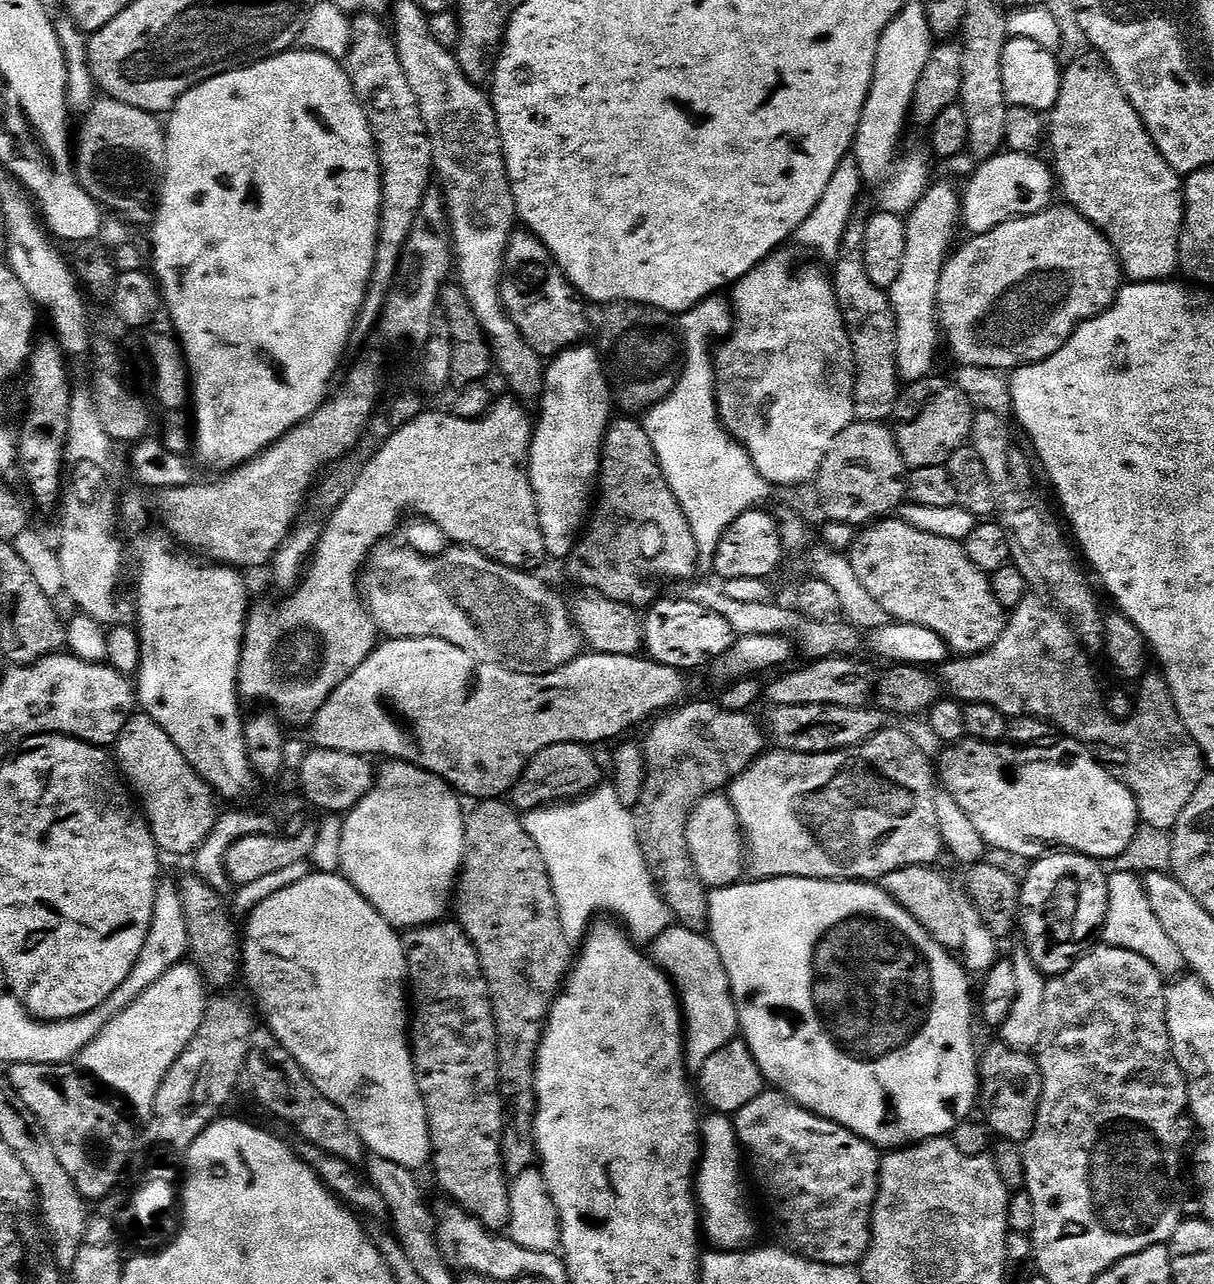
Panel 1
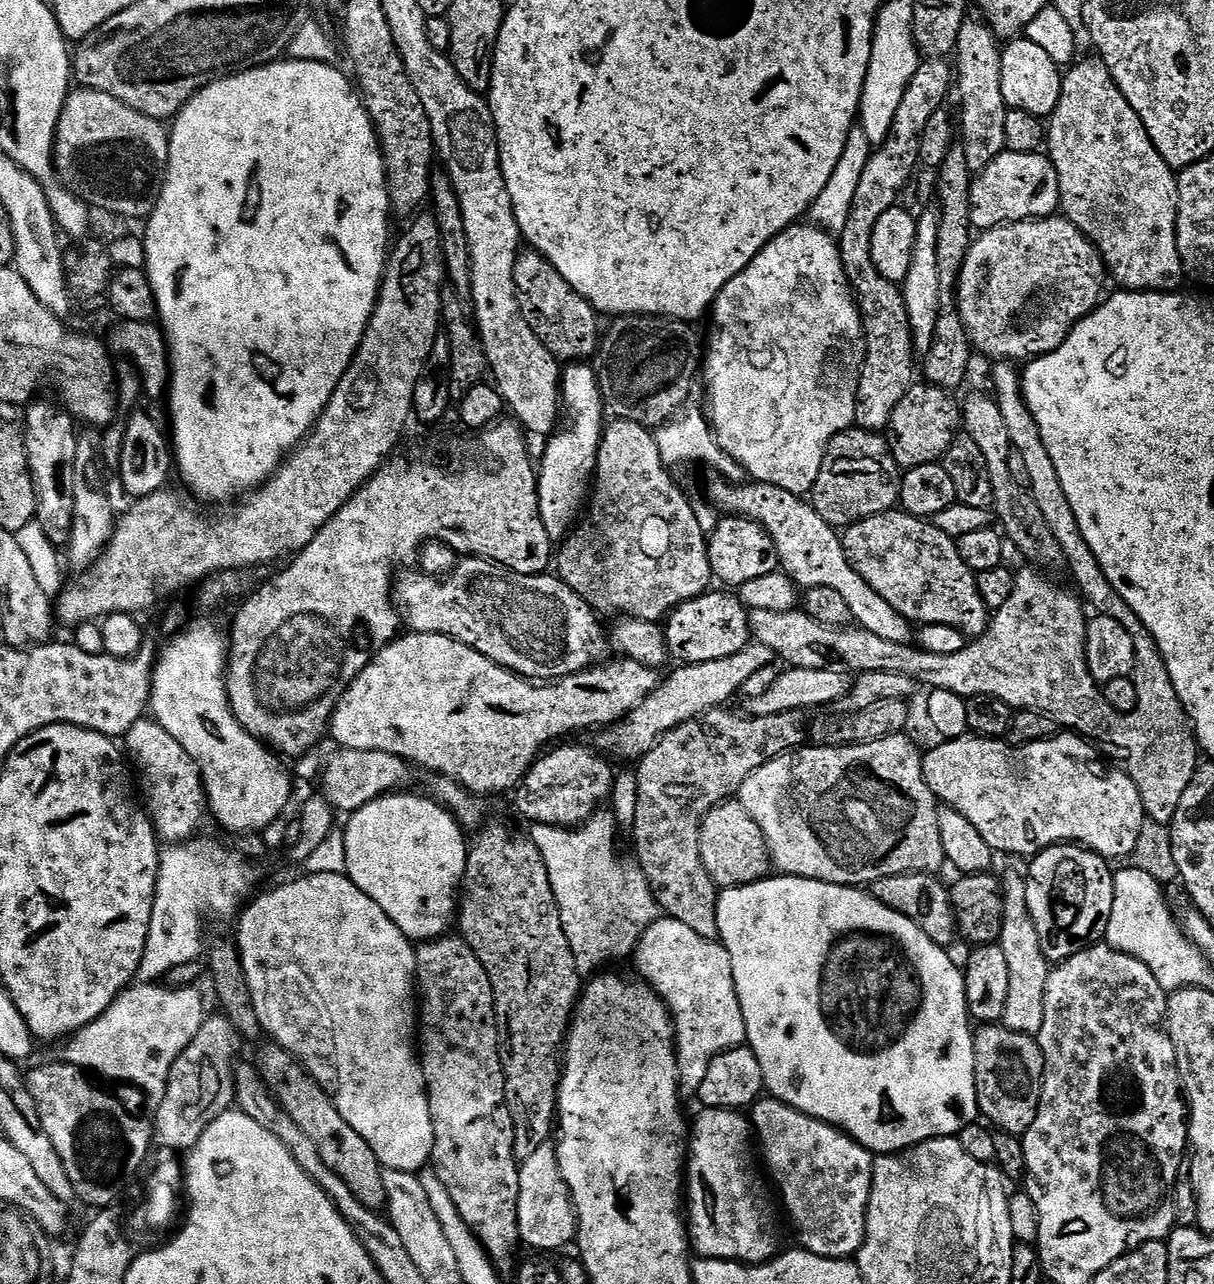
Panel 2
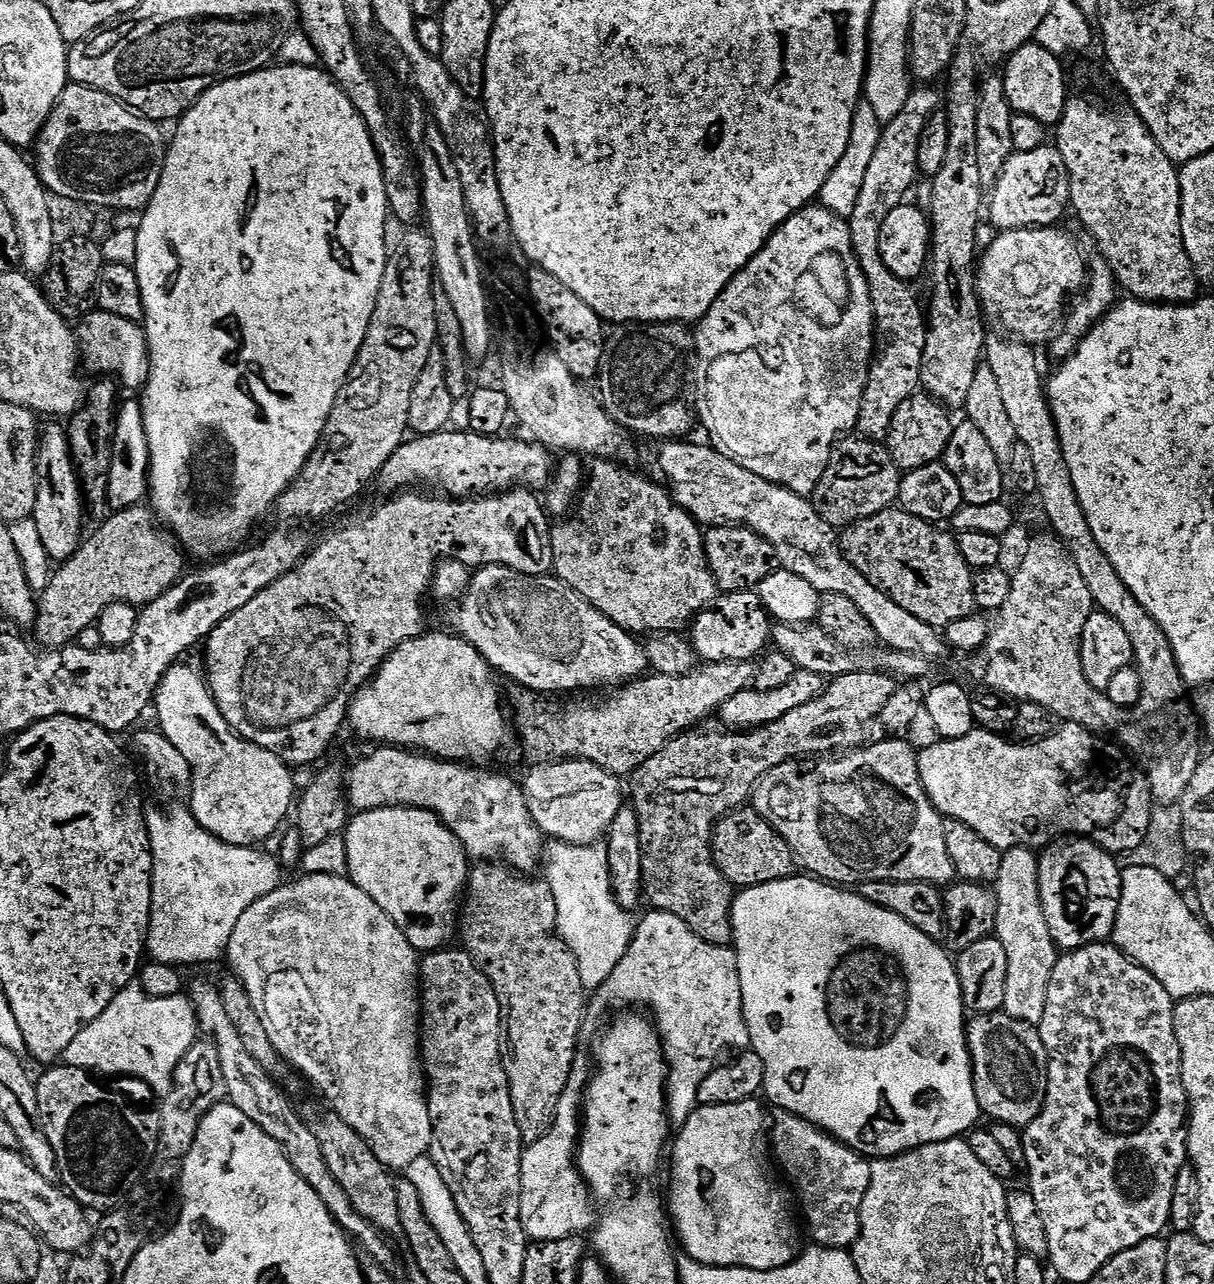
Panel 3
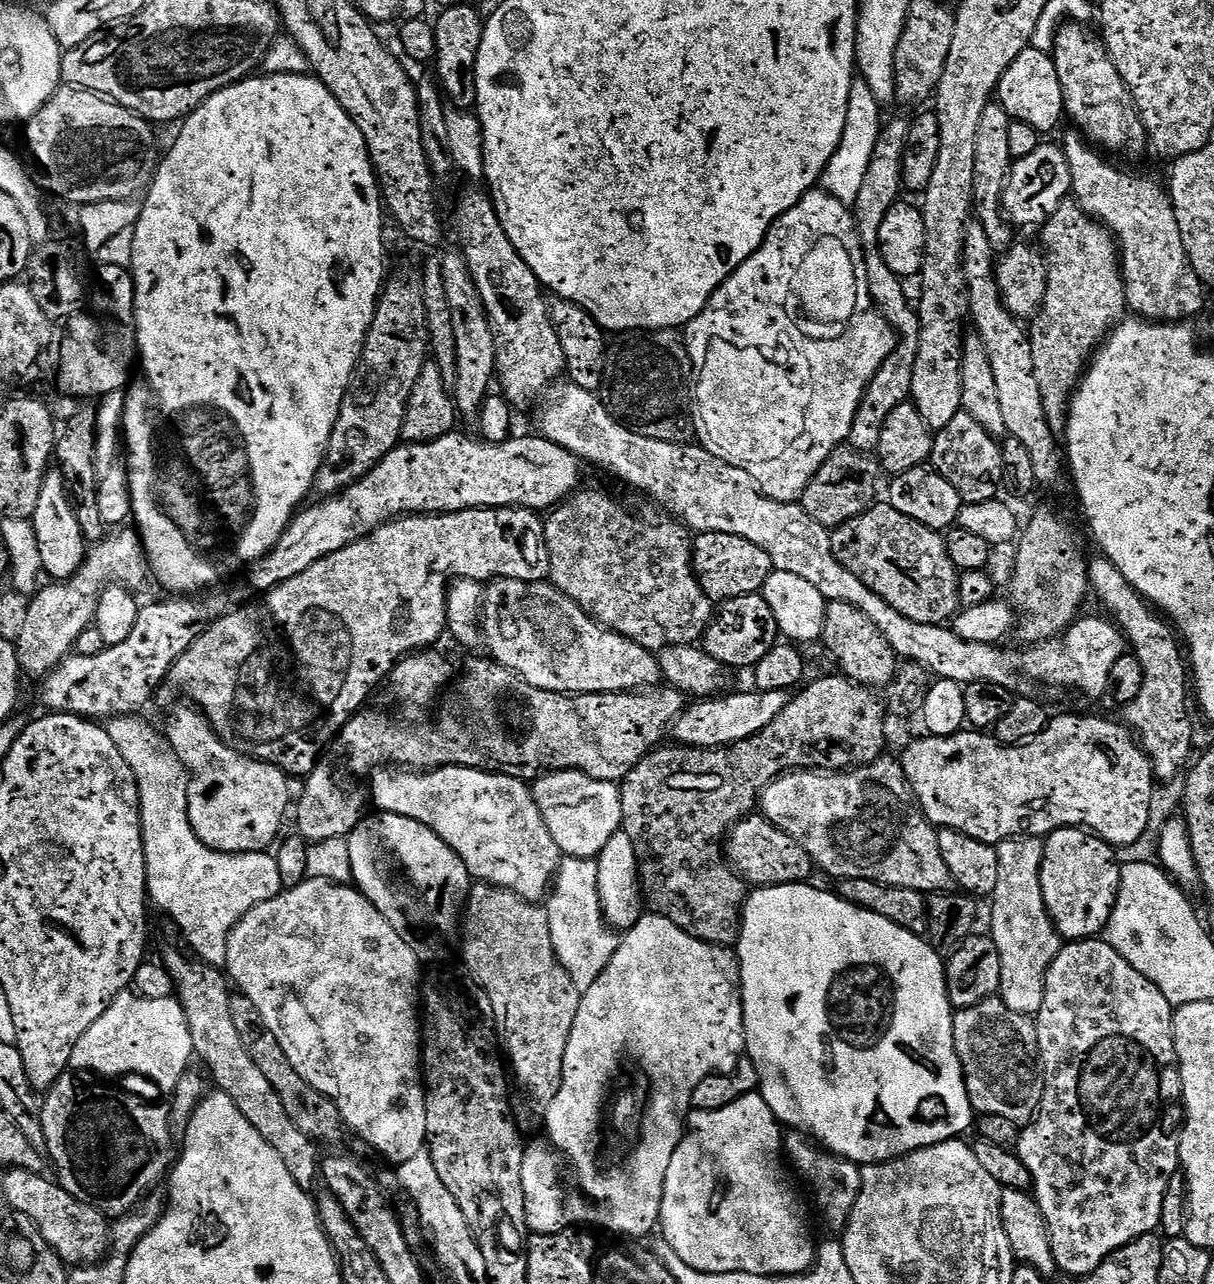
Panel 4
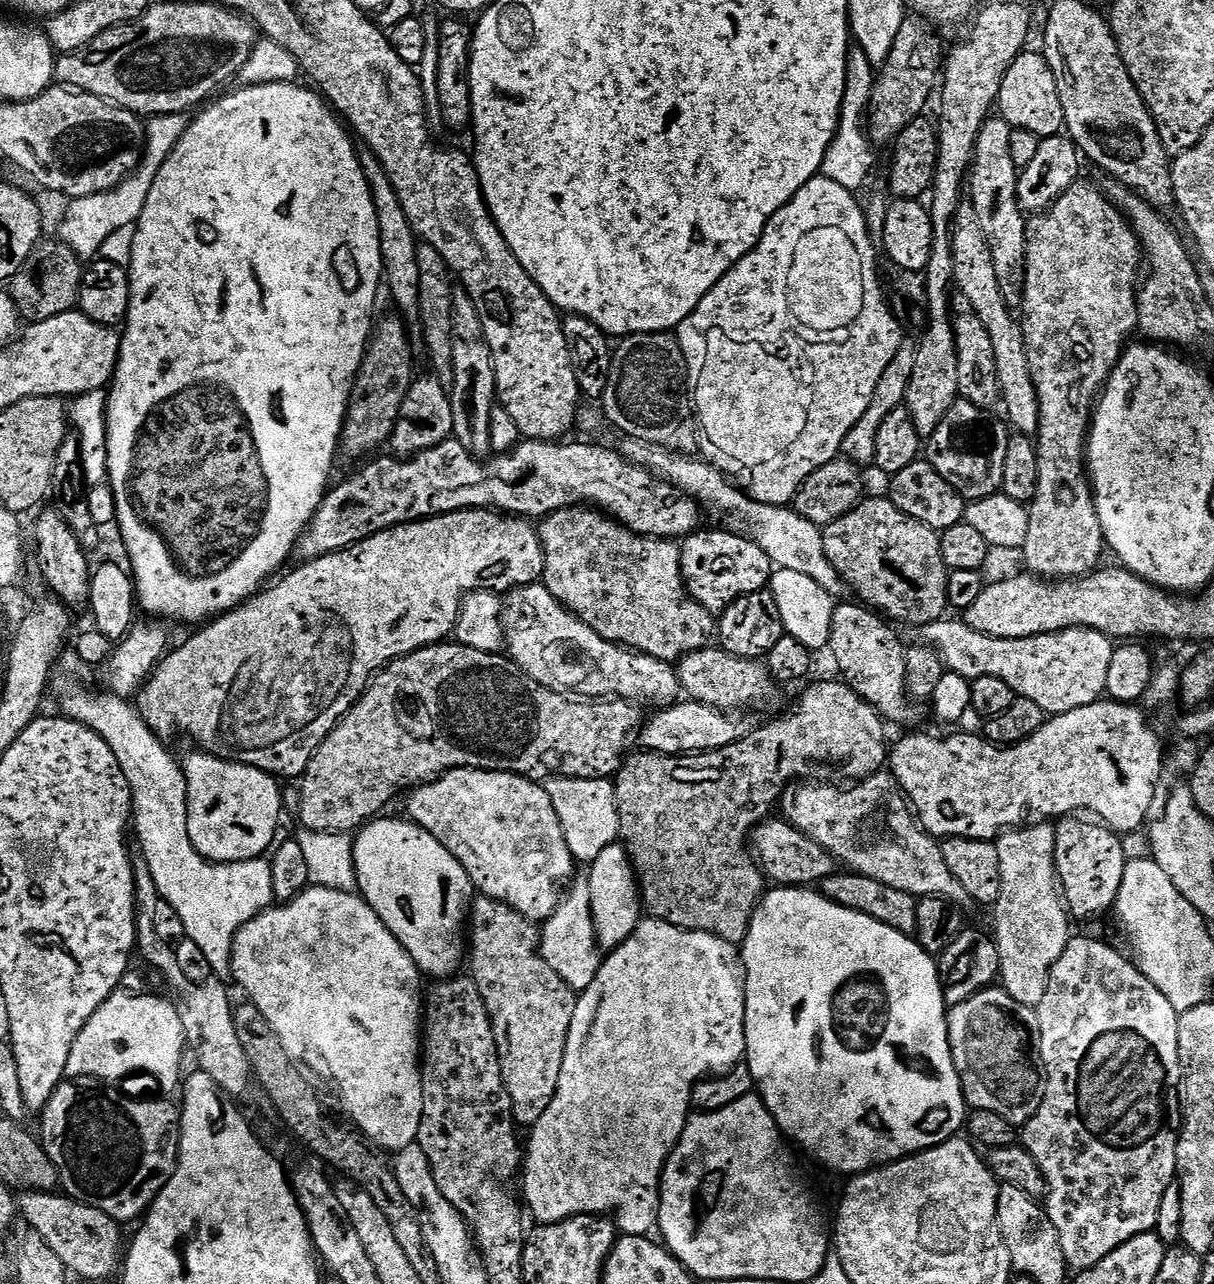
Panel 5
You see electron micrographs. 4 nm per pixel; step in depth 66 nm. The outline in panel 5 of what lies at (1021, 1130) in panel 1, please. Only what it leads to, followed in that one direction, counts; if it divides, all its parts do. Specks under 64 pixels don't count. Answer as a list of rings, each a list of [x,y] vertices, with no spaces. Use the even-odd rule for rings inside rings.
[[[1003,986],[984,988],[948,1008],[948,1037],[969,1109],[994,1110],[1017,1126],[1028,1123],[1044,1097],[1040,1031],[1035,1008],[1014,1002]]]

